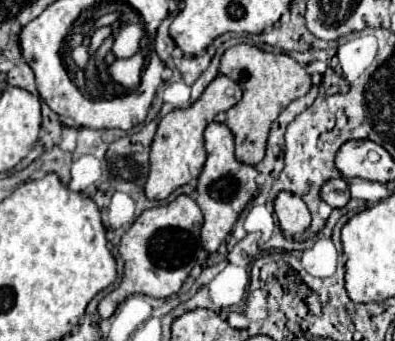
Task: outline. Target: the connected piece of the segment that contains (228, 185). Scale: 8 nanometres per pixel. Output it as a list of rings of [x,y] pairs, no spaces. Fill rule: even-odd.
[[[210,122],[206,126],[204,132],[204,148],[206,148],[206,164],[202,168],[202,174],[198,178],[198,206],[204,214],[204,224],[202,224],[202,246],[208,252],[216,252],[218,246],[226,240],[226,236],[230,234],[234,222],[238,220],[240,212],[244,210],[244,206],[256,196],[256,168],[242,164],[234,158],[234,136],[228,130],[226,124],[220,122]]]

